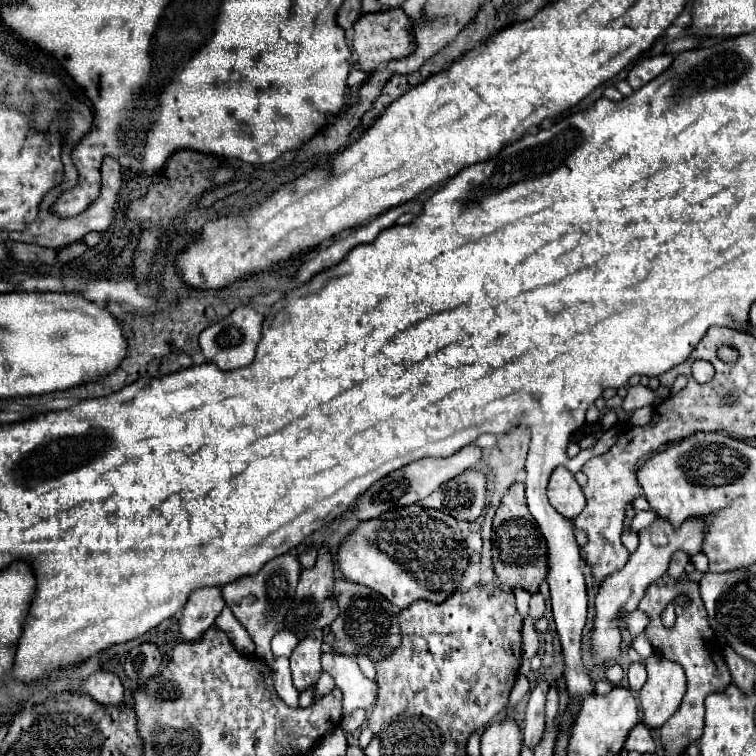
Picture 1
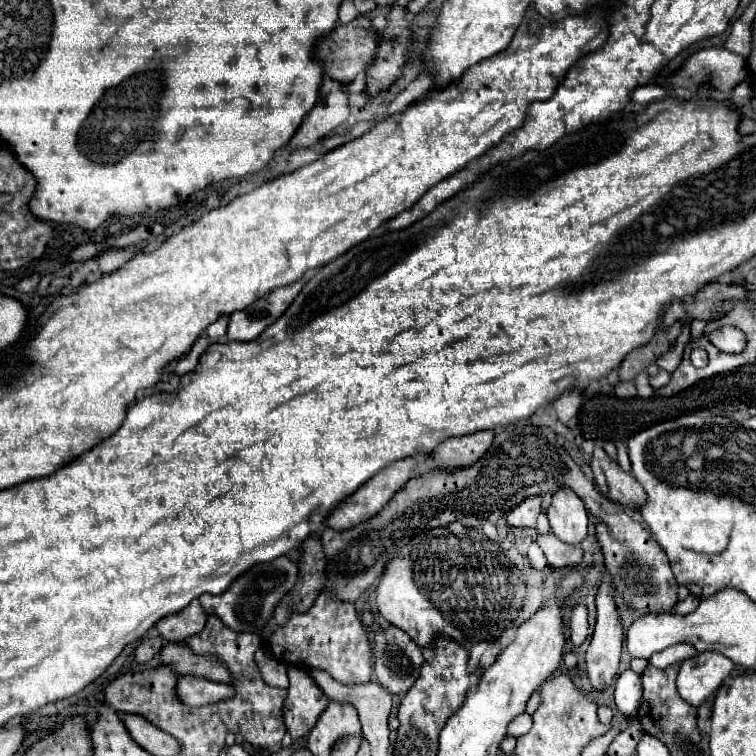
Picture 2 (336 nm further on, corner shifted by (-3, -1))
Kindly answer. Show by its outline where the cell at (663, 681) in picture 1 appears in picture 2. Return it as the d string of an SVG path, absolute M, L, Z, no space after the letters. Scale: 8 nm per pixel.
M703 651L681 663L677 675L679 695L693 707L699 707L709 695L713 695L725 677L731 673L745 675L747 669L731 663L717 651Z

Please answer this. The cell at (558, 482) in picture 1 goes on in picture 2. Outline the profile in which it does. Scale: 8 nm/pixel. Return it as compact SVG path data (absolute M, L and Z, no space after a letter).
M563 487L553 495L547 509L551 531L569 545L577 545L587 537L587 509L585 503L569 489Z

